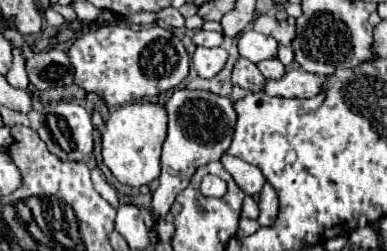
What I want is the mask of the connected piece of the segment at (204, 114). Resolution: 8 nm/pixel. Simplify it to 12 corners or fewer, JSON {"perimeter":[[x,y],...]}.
{"perimeter":[[177,89],[153,217],[229,149],[229,97]]}

